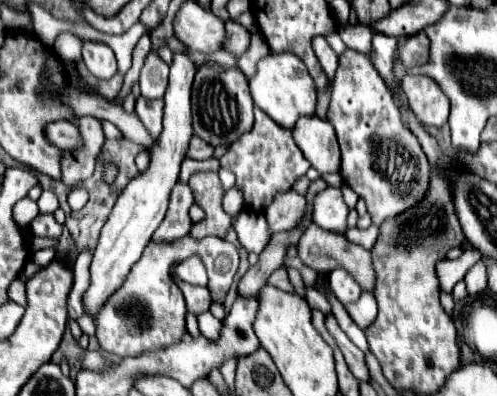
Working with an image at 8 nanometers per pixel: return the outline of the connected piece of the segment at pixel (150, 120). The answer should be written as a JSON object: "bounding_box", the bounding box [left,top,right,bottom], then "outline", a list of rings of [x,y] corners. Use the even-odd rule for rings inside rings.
{"bounding_box":[136,96,162,136],"outline":[[[140,96],[136,102],[136,112],[152,136],[158,136],[158,132],[162,132],[162,110],[162,100],[148,100]]]}

